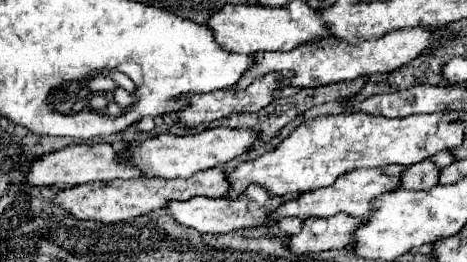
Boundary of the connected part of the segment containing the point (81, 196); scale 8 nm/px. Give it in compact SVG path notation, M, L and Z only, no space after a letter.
M208 169L202 173L196 173L194 177L188 179L114 179L114 181L104 181L104 183L86 183L86 185L76 185L58 191L54 197L54 203L62 207L66 213L70 213L74 219L84 219L84 221L102 221L102 223L118 223L118 221L128 221L138 215L162 209L166 201L186 201L196 195L204 197L224 197L228 193L228 183L224 177L224 171L220 169Z

